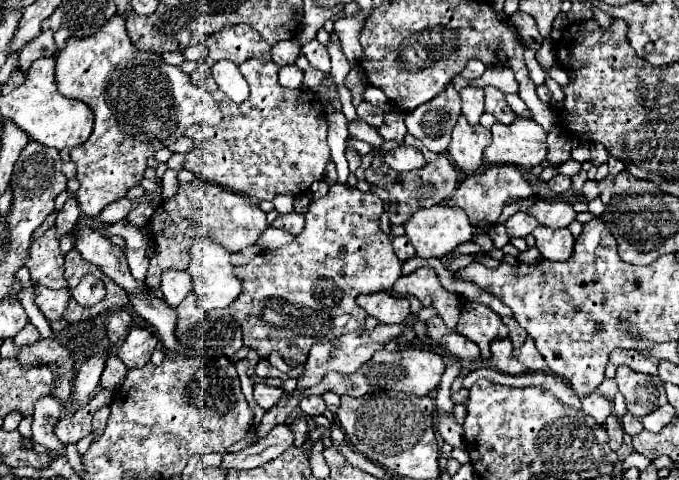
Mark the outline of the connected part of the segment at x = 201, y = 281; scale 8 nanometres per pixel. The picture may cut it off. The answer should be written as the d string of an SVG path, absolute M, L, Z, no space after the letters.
M198 238L190 248L190 264L186 272L192 276L194 292L198 296L198 308L210 312L214 308L228 308L240 294L240 282L234 276L234 266L230 264L230 252L210 238Z

